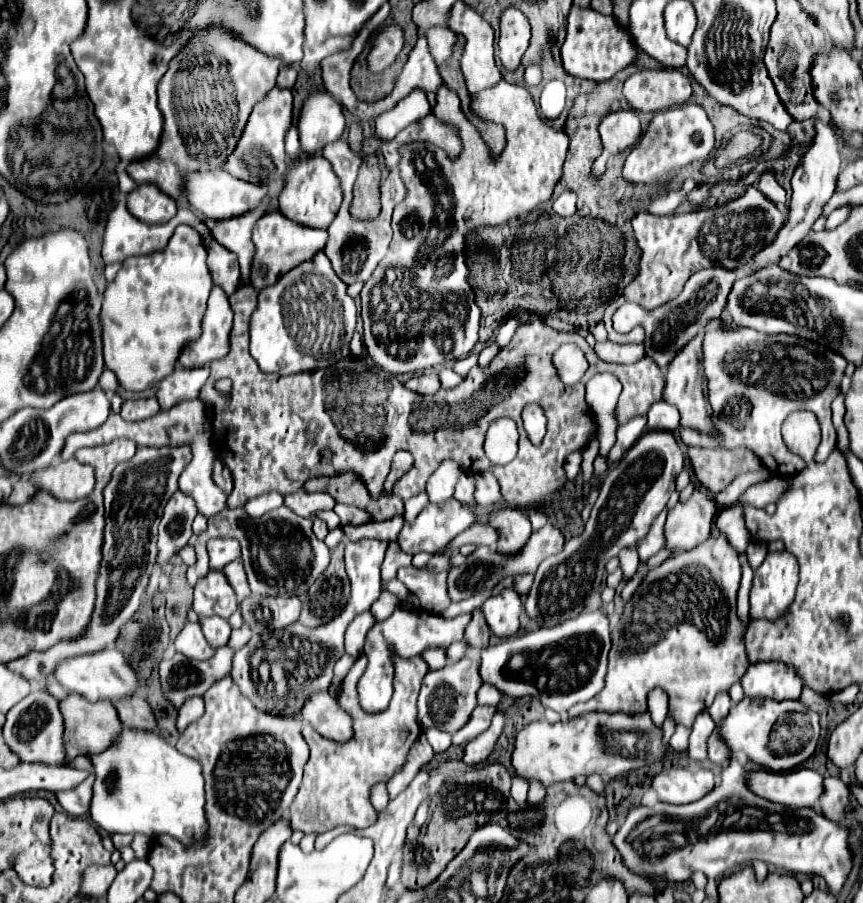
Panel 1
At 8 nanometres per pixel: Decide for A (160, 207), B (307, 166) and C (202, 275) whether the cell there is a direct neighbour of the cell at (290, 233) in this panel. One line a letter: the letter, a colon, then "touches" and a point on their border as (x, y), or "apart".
A: apart
B: touches (299, 222)
C: apart

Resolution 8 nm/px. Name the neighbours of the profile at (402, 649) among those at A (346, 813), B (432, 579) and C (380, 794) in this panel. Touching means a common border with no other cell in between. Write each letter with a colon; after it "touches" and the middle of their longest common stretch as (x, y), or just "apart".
A: touches (393, 683)
B: touches (428, 612)
C: apart

